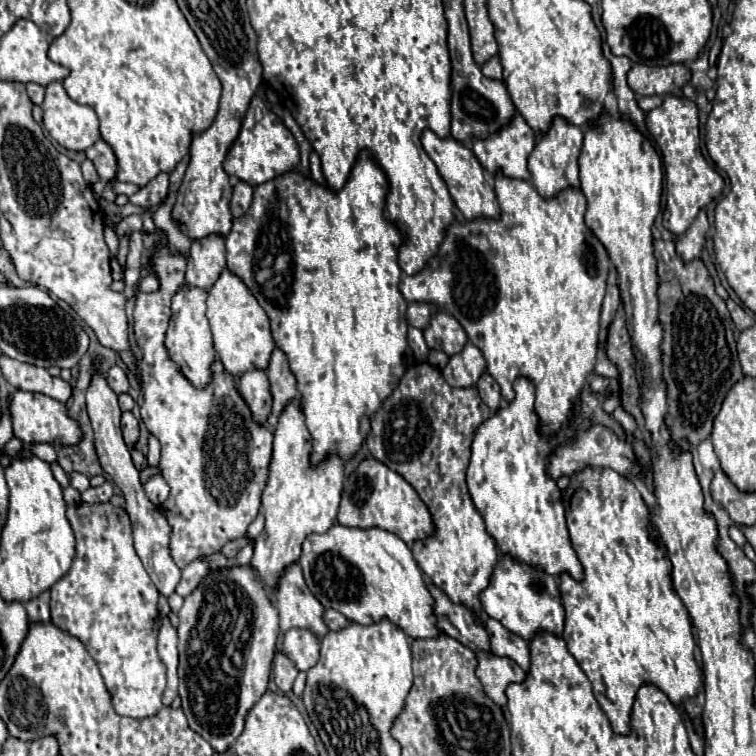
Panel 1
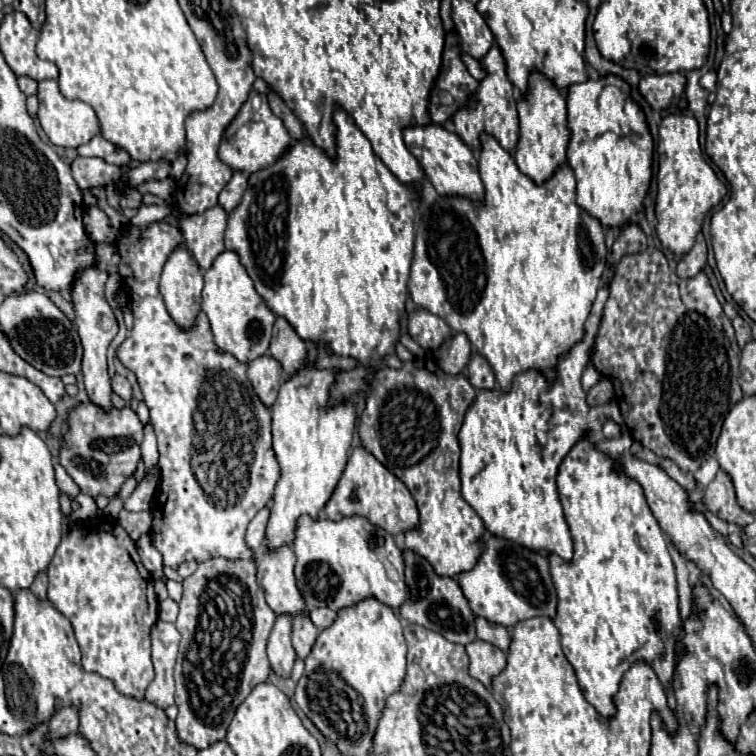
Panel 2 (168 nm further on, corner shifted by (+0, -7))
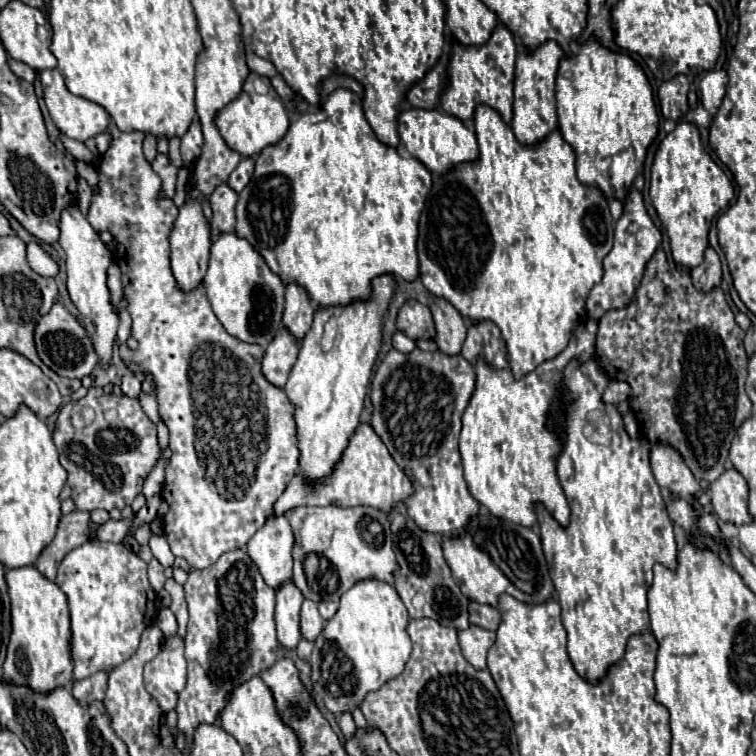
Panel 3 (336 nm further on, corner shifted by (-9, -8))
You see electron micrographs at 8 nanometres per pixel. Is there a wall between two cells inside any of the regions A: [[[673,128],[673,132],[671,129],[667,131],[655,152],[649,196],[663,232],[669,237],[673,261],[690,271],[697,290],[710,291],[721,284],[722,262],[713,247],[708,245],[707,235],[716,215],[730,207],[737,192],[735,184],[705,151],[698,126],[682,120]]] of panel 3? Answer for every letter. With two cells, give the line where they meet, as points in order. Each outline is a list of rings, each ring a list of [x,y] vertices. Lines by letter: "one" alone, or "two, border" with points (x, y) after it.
A: two, border (708, 245), (705, 248), (702, 262), (689, 270)

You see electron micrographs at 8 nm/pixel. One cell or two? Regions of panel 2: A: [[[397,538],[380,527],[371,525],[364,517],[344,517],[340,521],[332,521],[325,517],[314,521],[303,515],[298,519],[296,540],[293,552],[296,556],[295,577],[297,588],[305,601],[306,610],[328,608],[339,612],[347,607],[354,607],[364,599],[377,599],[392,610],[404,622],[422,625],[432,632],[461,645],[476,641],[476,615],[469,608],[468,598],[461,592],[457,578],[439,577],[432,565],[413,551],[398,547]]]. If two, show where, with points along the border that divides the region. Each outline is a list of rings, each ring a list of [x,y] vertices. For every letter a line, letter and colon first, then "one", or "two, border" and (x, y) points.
A: two, border (404, 549), (402, 555), (407, 596), (399, 607), (398, 614)

